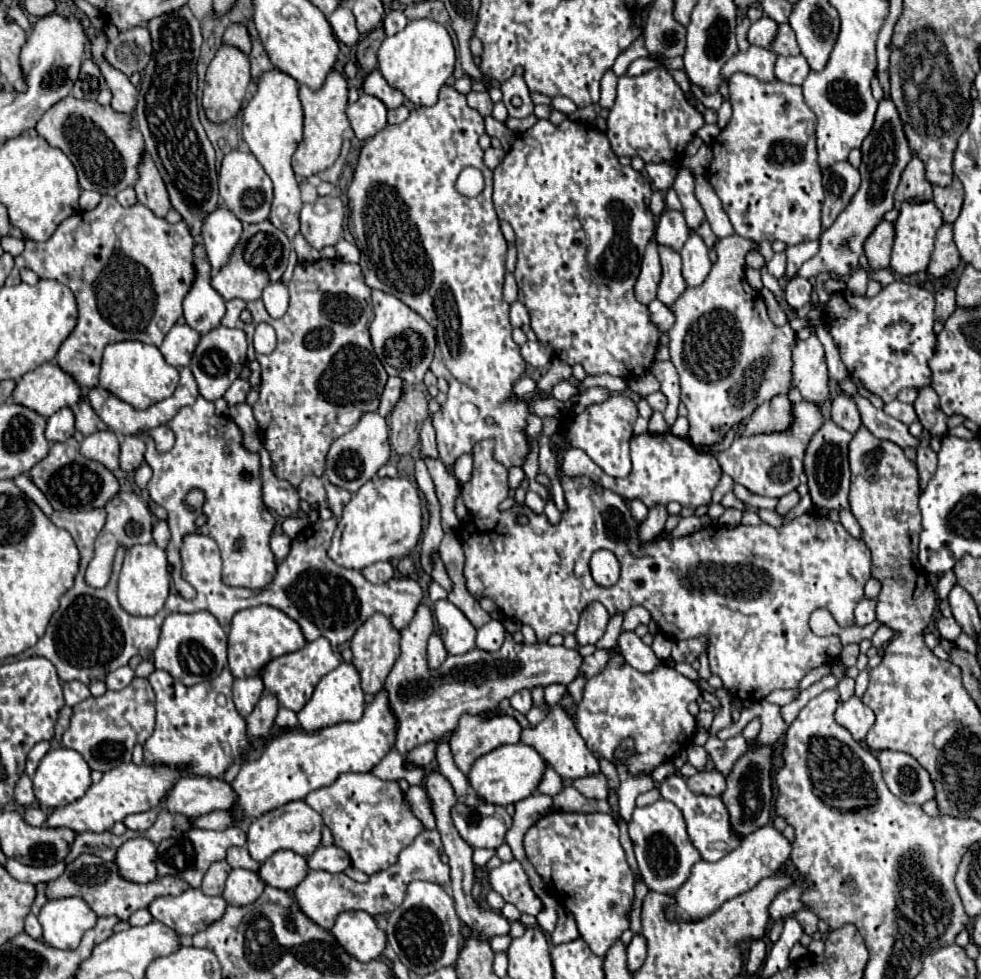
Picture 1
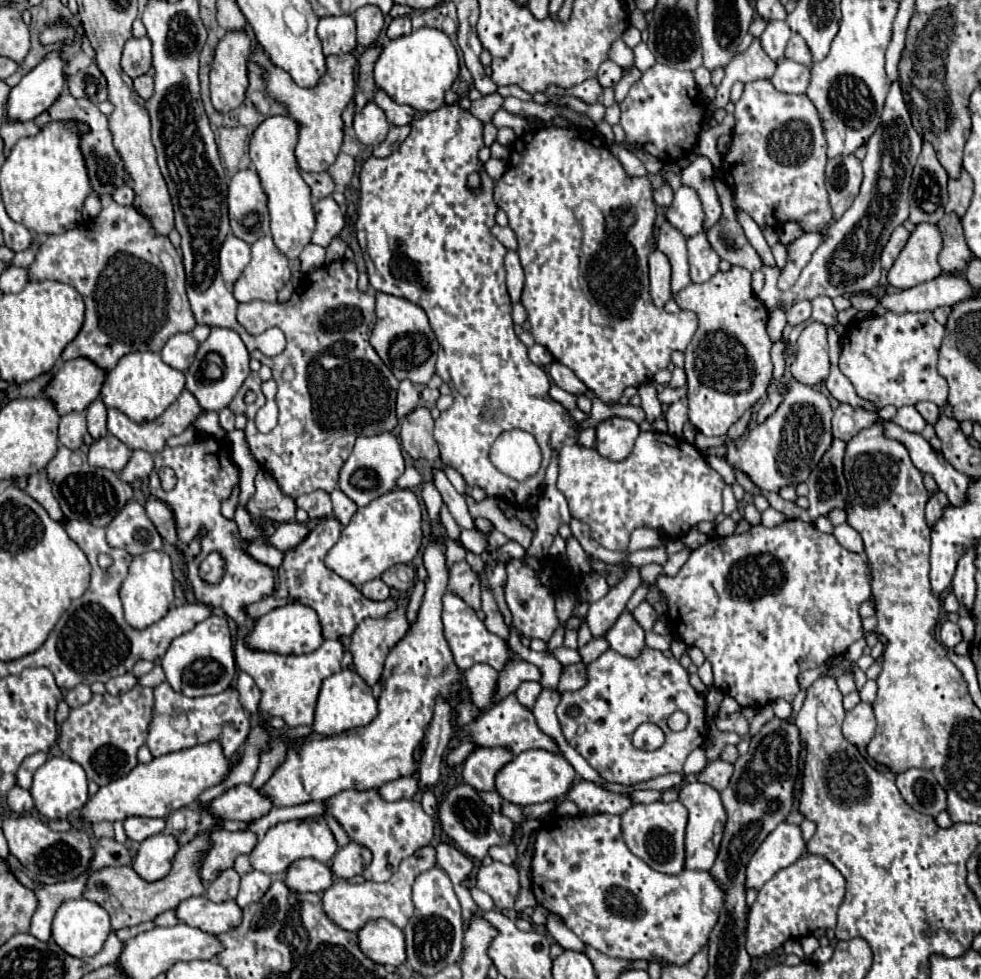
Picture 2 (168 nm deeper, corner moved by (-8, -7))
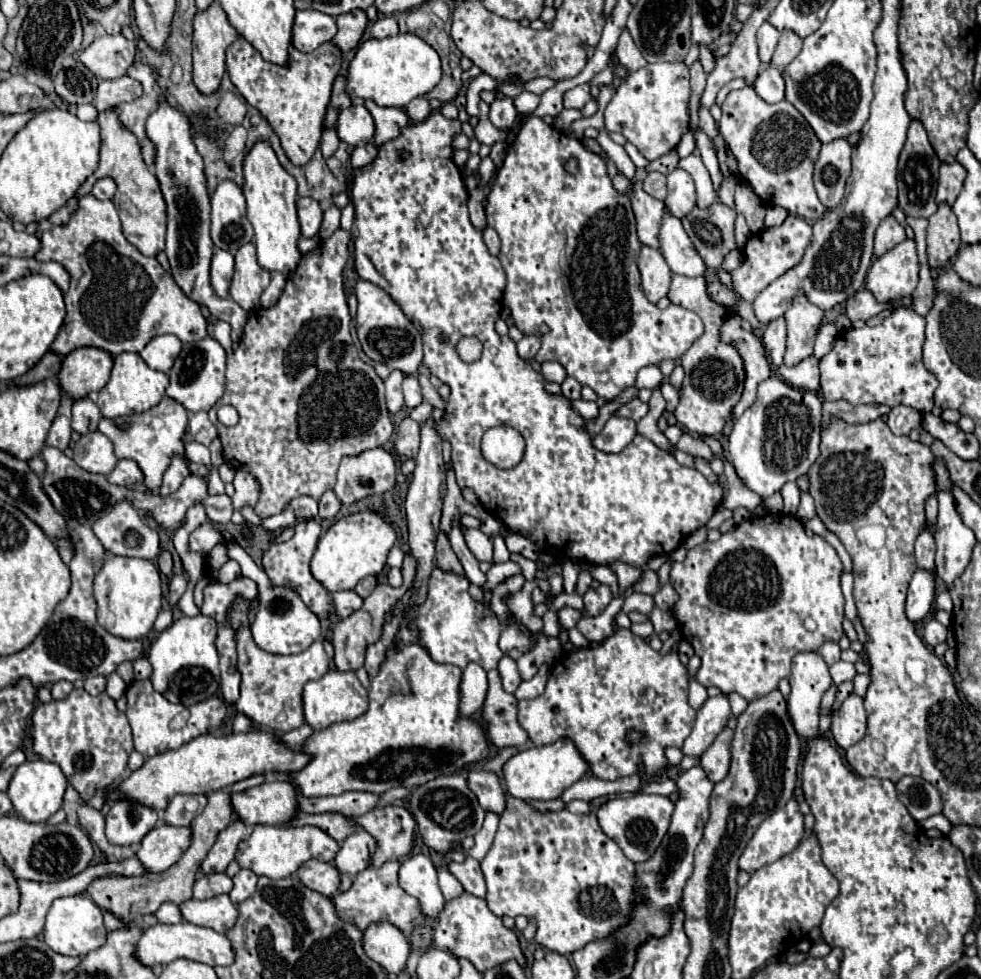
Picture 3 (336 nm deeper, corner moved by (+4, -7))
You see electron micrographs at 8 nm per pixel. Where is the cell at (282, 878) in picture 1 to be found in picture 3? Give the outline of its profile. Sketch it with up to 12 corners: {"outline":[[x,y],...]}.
{"outline":[[311,859],[295,875],[305,887],[331,897],[339,891],[339,871]]}

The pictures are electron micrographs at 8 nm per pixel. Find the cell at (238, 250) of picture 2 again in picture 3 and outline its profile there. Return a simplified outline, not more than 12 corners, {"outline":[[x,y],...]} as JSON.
{"outline":[[215,251],[211,259],[211,285],[227,297],[233,277],[233,255]]}

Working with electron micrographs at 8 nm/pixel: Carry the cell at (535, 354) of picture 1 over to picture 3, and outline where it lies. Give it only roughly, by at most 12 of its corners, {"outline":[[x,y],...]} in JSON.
{"outline":[[525,335],[517,343],[519,357],[529,361],[539,351],[539,339]]}

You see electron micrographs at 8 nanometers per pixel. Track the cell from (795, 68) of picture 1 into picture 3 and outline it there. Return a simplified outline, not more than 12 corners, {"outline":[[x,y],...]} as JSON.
{"outline":[[773,65],[759,73],[753,87],[767,103],[785,99],[783,73]]}

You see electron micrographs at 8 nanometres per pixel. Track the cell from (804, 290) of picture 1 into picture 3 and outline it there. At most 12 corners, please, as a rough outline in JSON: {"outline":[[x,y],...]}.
{"outline":[[785,317],[771,321],[763,345],[779,367],[785,353]]}

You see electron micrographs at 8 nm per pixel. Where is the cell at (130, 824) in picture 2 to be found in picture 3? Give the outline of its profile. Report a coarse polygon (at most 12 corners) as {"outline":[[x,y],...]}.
{"outline":[[115,801],[107,839],[139,843],[157,823],[157,813],[133,801]]}

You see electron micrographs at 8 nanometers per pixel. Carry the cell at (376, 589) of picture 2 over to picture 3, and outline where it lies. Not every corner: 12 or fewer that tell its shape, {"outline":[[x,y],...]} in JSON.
{"outline":[[355,591],[333,593],[337,617],[361,609],[363,599]]}

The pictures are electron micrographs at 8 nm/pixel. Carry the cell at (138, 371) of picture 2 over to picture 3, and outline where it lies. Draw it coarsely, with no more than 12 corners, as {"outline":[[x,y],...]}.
{"outline":[[139,353],[113,359],[97,405],[107,419],[145,413],[169,385]]}

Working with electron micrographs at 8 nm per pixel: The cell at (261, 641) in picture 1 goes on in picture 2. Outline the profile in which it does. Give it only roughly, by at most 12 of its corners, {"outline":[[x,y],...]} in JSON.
{"outline":[[297,601],[257,621],[249,647],[281,655],[323,643],[315,609]]}

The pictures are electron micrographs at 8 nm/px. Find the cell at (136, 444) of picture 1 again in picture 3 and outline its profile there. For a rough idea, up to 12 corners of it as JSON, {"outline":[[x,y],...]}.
{"outline":[[119,459],[107,475],[115,485],[131,487],[143,479],[139,465],[131,459]]}

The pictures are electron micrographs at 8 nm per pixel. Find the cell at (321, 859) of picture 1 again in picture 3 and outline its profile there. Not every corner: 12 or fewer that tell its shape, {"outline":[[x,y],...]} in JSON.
{"outline":[[363,829],[341,843],[333,859],[337,871],[357,875],[371,857]]}

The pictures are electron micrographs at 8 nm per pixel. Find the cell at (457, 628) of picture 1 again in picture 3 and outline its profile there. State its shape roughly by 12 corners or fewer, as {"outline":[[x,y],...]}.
{"outline":[[435,569],[423,607],[403,597],[367,647],[375,677],[411,613],[435,661],[495,669],[503,625],[467,593],[465,575]]}

